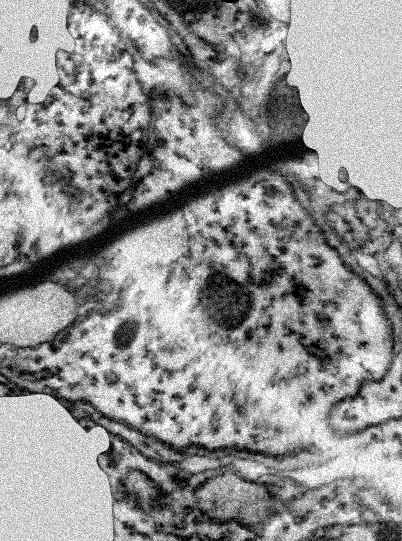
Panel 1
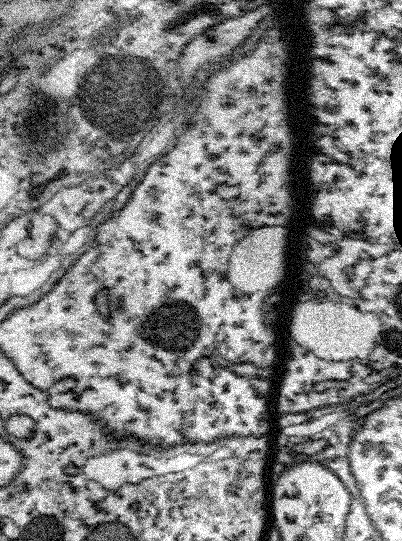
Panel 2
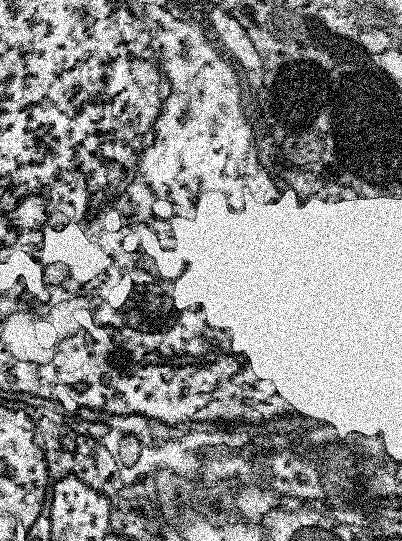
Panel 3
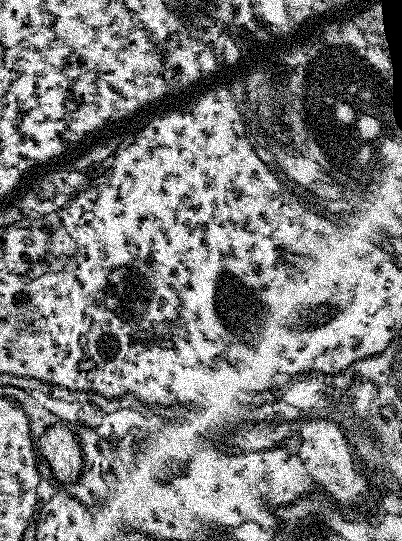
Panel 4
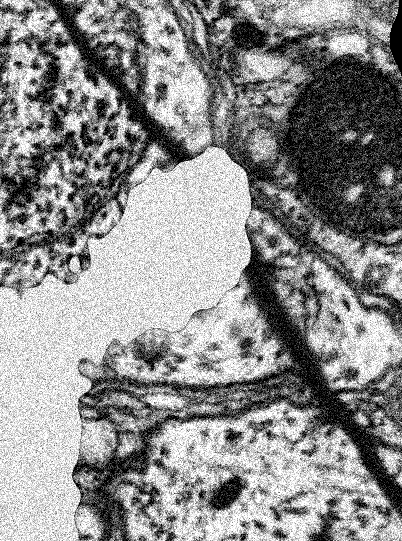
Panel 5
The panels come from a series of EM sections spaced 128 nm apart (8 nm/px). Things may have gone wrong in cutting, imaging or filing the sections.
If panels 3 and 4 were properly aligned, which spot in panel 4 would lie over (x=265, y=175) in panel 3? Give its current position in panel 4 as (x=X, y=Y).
(x=251, y=147)

